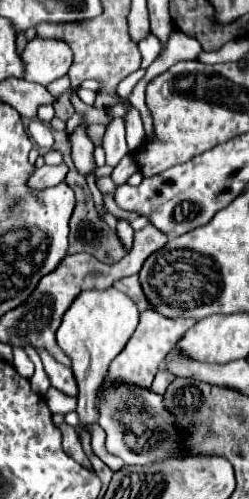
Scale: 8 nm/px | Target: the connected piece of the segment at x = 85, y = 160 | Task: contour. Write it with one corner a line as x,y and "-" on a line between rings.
77,126
77,128
69,134
69,138
71,138
71,144
73,144
71,154
73,154
73,162
75,162
77,170
79,170
81,174
91,172
93,166
95,166
95,164
93,164
93,150
95,150
95,146
93,146
93,142
87,138
85,128
83,128
83,126

